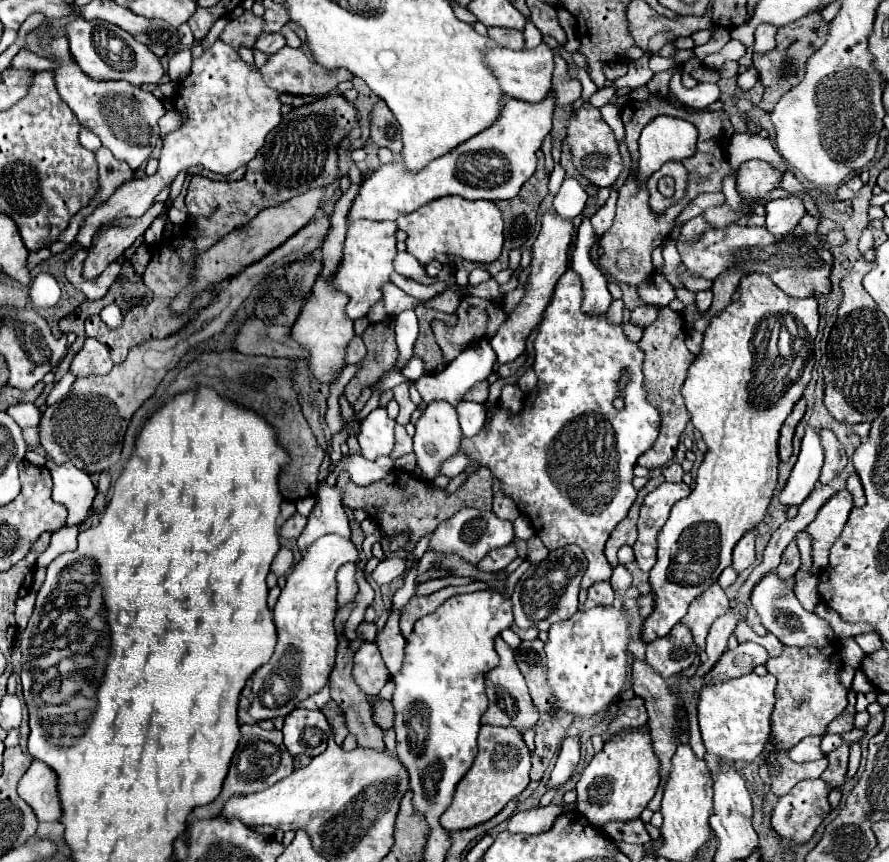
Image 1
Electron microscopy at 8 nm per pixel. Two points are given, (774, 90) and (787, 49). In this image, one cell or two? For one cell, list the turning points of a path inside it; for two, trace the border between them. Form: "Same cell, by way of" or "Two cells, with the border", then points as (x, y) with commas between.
Same cell, by way of (777, 69)

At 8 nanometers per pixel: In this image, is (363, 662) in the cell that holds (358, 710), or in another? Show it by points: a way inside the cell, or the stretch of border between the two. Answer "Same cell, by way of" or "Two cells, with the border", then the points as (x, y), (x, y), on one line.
Two cells, with the border (354, 652), (352, 669), (353, 678), (355, 679), (357, 686), (359, 686), (359, 688), (371, 700)

